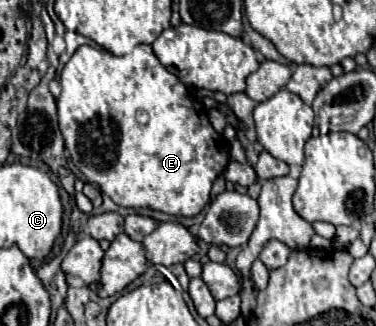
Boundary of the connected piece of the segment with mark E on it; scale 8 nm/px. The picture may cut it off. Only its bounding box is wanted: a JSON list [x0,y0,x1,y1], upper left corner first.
[57,44,229,216]

